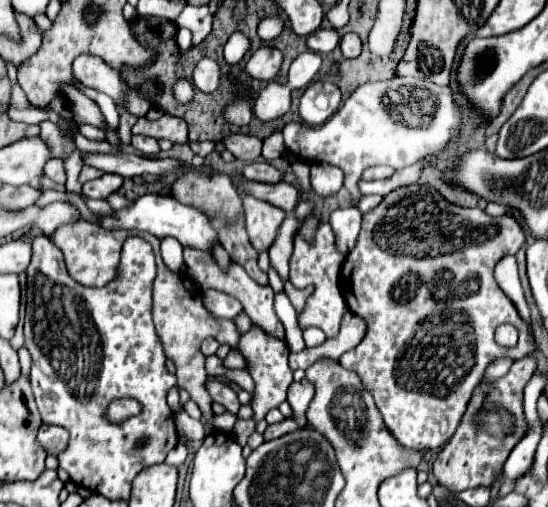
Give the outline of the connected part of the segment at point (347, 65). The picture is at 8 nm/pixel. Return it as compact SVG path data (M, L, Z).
M411 25L403 27L405 35L399 35L397 41L397 51L391 53L389 57L373 57L369 53L361 53L355 59L343 59L341 51L335 49L329 55L323 55L323 67L319 71L319 75L329 75L329 67L335 61L341 63L341 75L337 79L337 85L341 87L343 95L347 97L355 87L359 87L361 83L367 81L379 81L379 79L391 79L395 77L395 69L399 65L399 61L403 59L403 53L407 51L407 43L411 37Z

